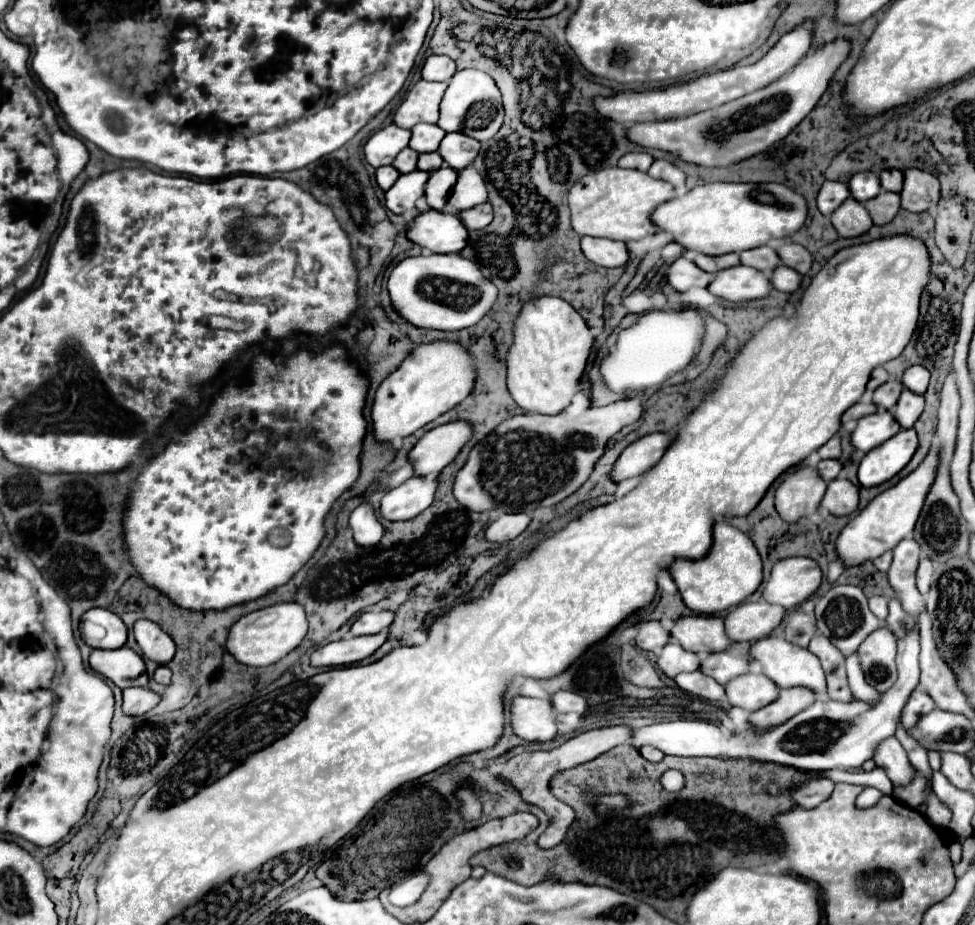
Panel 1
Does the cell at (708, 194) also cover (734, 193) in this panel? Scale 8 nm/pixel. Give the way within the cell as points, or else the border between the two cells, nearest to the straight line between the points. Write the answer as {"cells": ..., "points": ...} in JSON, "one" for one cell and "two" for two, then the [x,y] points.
{"cells":"one","points":[[721,194]]}

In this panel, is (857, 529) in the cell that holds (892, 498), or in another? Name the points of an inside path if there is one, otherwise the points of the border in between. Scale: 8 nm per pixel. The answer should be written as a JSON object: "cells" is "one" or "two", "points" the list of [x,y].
{"cells":"one","points":[[877,502]]}

